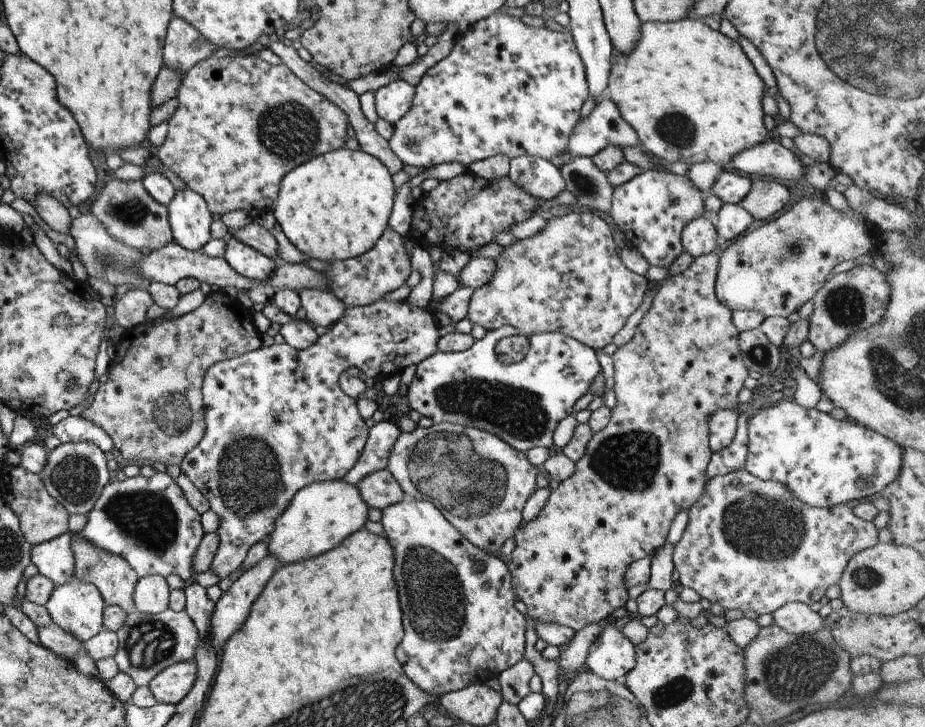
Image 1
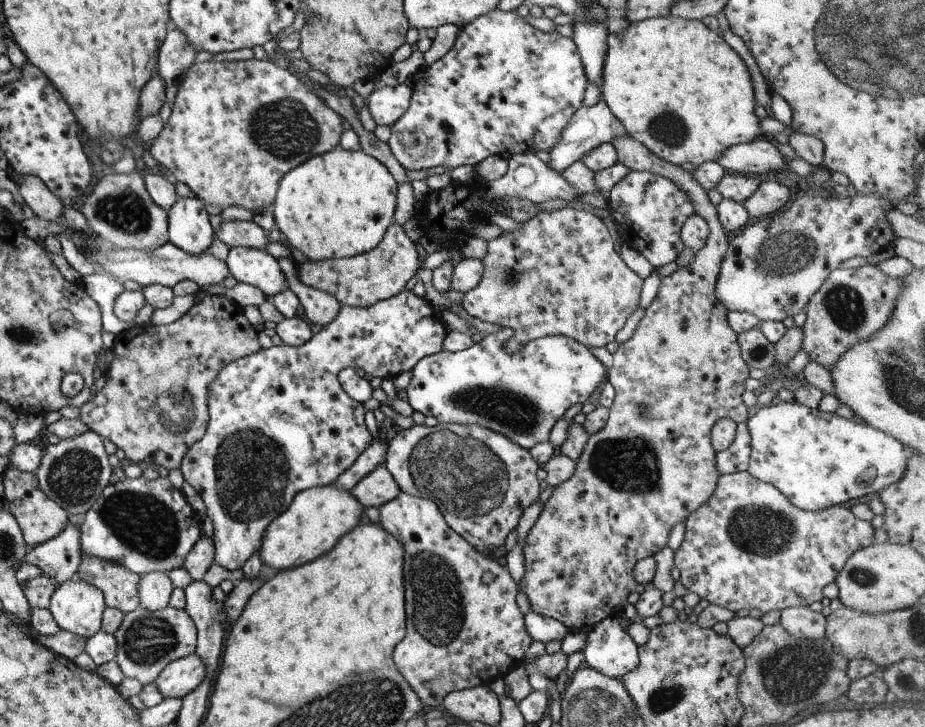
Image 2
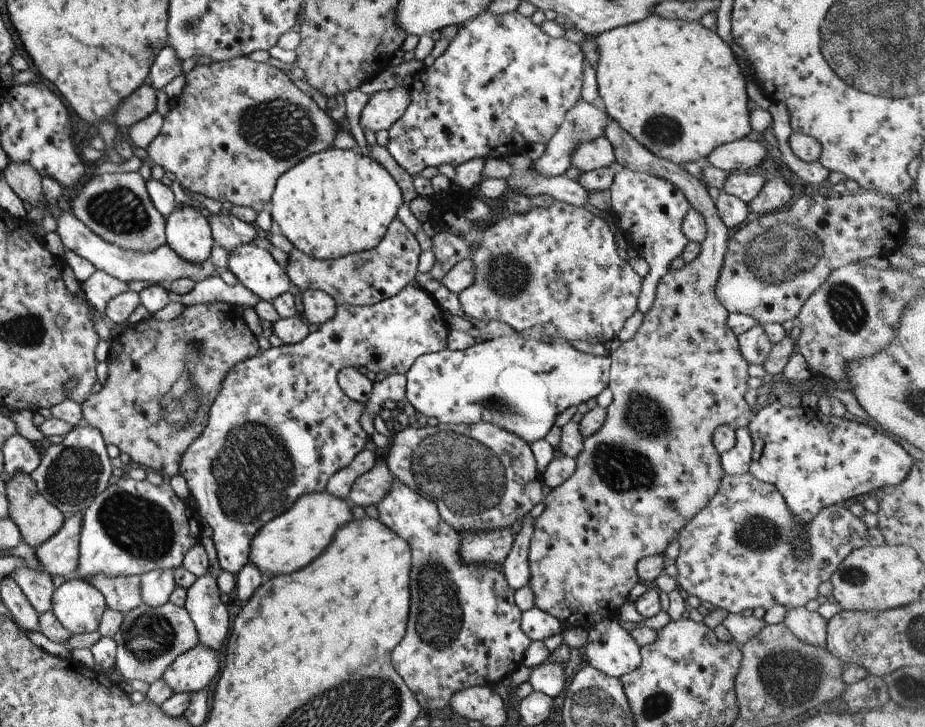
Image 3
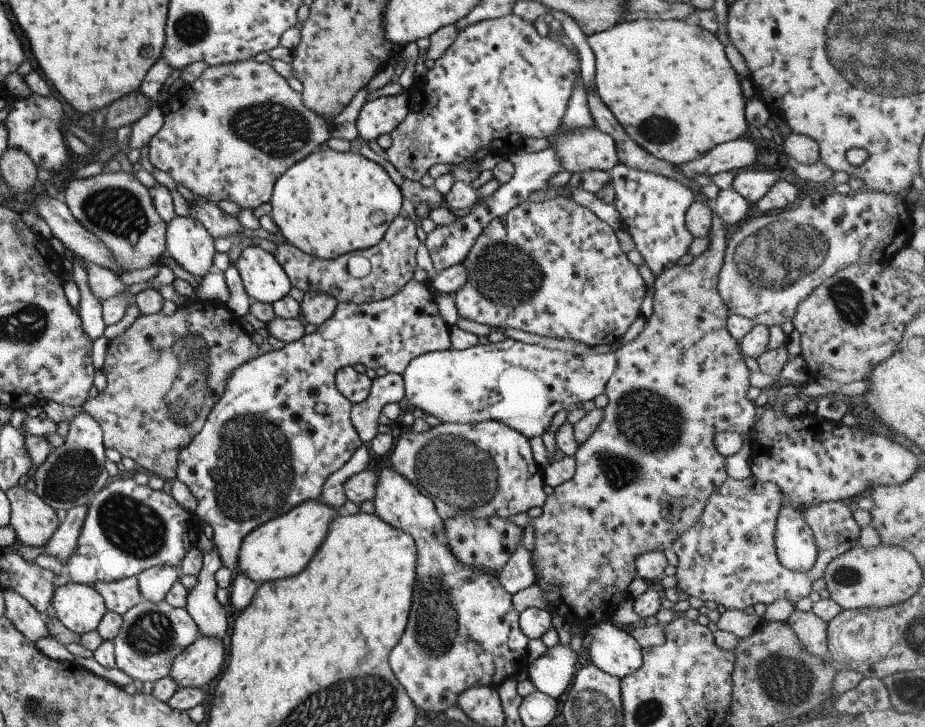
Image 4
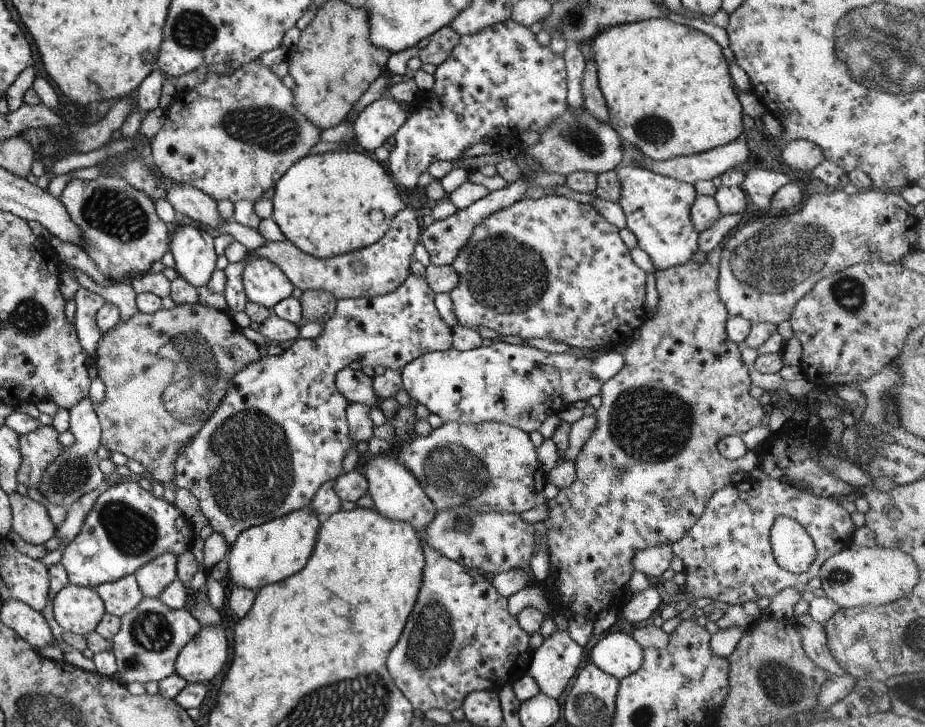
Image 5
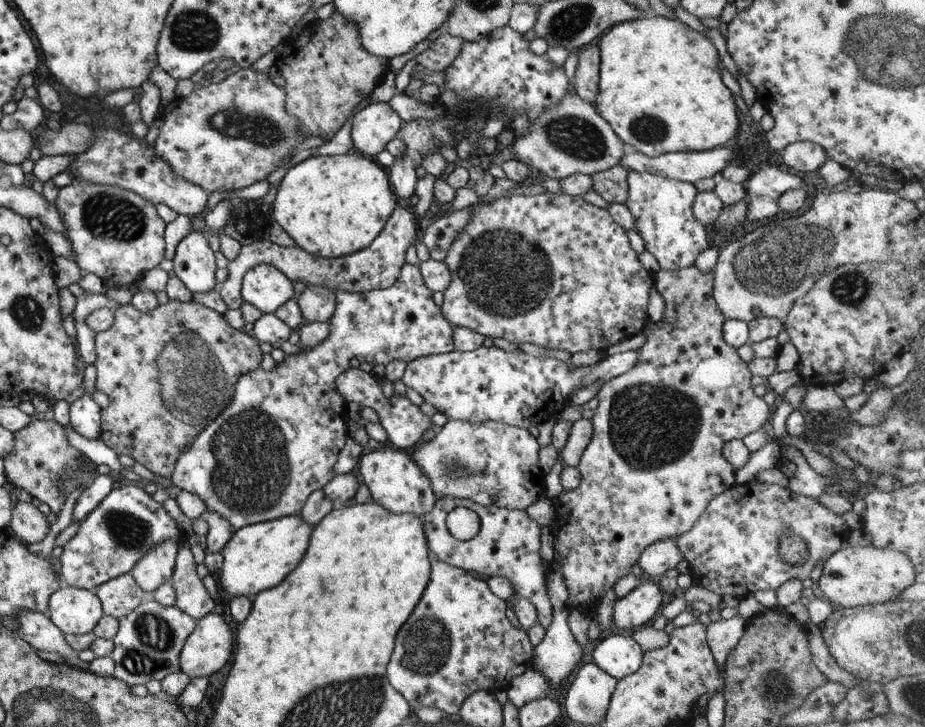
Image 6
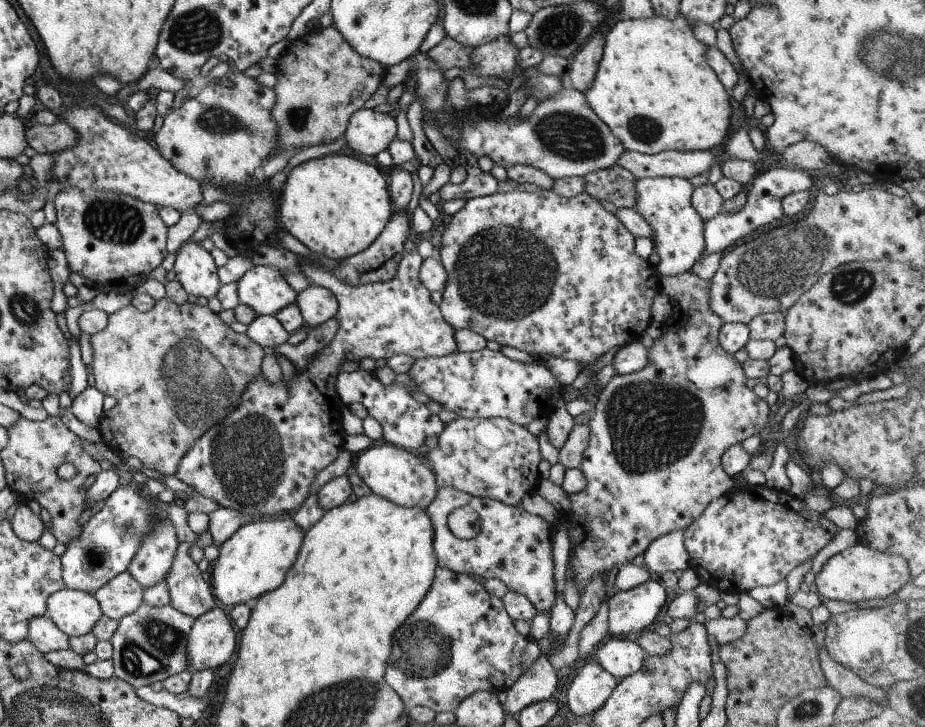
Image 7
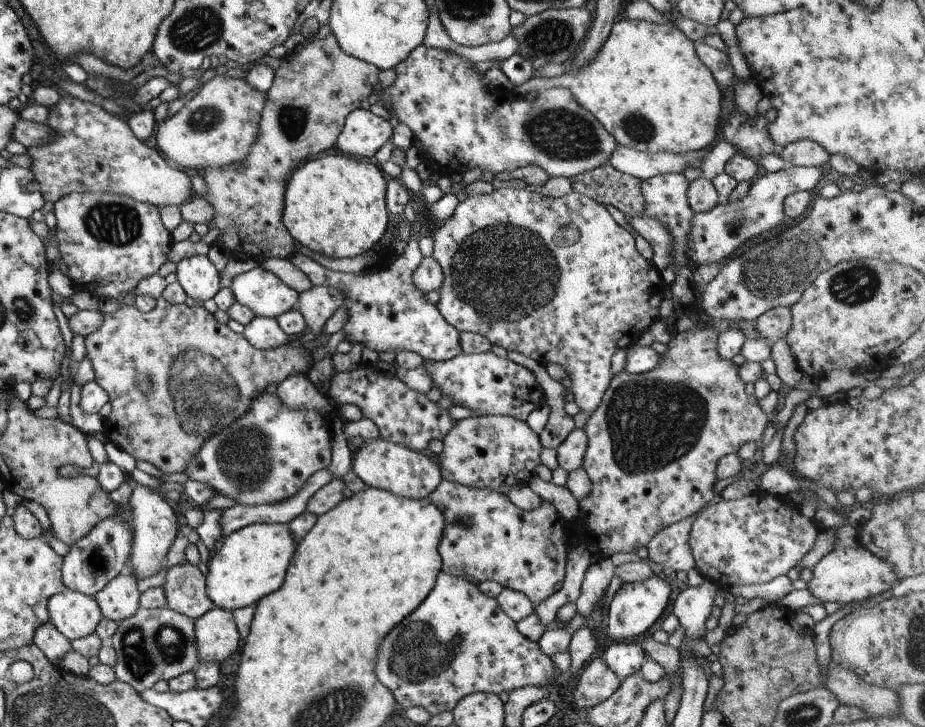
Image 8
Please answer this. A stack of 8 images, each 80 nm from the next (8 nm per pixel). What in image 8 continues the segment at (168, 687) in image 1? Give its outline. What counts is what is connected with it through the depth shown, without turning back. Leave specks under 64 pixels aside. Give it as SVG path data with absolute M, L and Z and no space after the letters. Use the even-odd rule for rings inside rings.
M213 607L194 619L194 645L199 662L217 663L239 648L239 633L232 612Z

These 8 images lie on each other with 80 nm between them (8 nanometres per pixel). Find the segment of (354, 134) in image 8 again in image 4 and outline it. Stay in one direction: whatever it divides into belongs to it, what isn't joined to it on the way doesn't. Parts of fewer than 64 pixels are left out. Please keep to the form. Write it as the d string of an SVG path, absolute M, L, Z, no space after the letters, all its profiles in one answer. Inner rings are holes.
M403 93L365 101L355 119L358 135L368 143L379 135L389 134L405 118L408 101L408 95Z

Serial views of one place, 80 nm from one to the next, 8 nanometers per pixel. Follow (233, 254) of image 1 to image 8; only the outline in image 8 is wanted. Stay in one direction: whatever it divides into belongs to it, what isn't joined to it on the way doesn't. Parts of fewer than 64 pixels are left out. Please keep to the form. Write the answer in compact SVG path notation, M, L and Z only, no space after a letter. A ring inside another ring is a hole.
M258 264L238 274L230 282L234 300L246 306L255 317L277 318L286 310L295 308L298 293L280 278Z

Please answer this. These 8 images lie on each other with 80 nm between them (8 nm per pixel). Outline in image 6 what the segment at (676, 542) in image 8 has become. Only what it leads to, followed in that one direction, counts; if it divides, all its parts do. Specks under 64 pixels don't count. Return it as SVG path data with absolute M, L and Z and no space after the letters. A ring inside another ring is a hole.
M674 540L654 542L639 553L635 566L641 569L645 578L657 580L666 570L675 568L675 565L683 559Z

